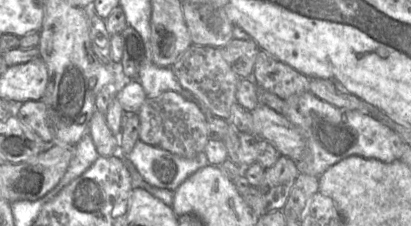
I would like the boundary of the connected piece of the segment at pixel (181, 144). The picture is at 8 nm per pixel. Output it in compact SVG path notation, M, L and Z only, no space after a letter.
M167 91L155 98L146 98L138 112L140 140L186 159L192 159L209 141L207 118L193 102L174 91Z

